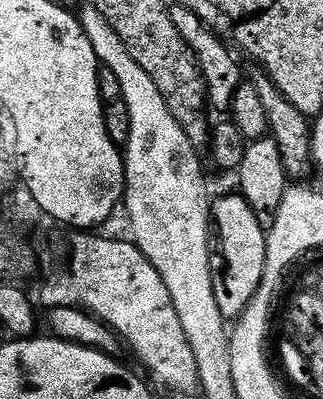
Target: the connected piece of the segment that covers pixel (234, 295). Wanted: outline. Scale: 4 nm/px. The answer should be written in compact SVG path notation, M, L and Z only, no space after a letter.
M238 192L213 197L210 202L210 222L214 227L214 246L220 249L220 258L224 261L224 282L213 281L214 300L218 303L218 312L226 320L235 319L246 308L262 280L266 264L268 239L265 227L258 224L250 204Z

